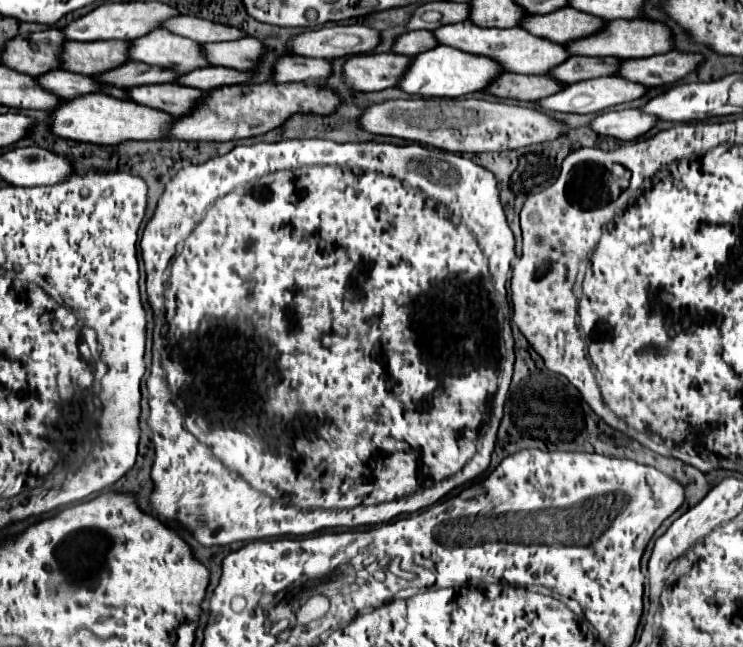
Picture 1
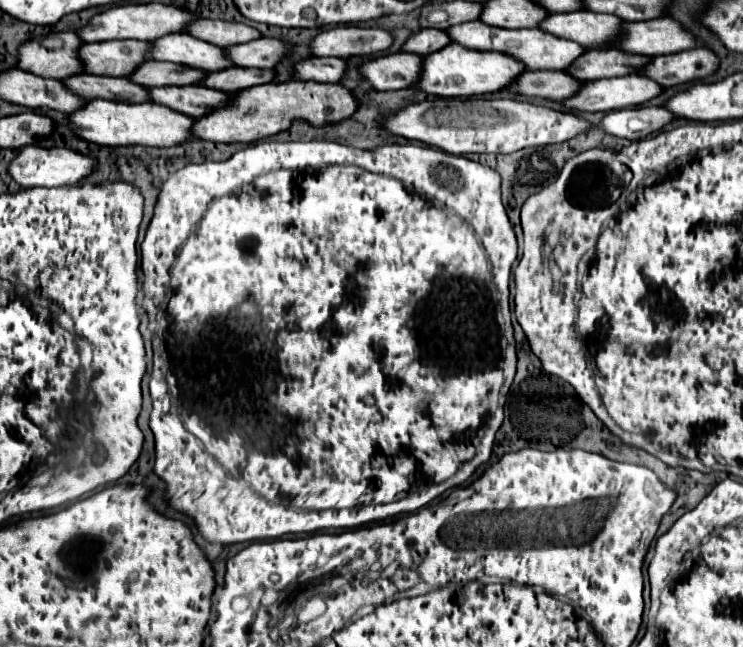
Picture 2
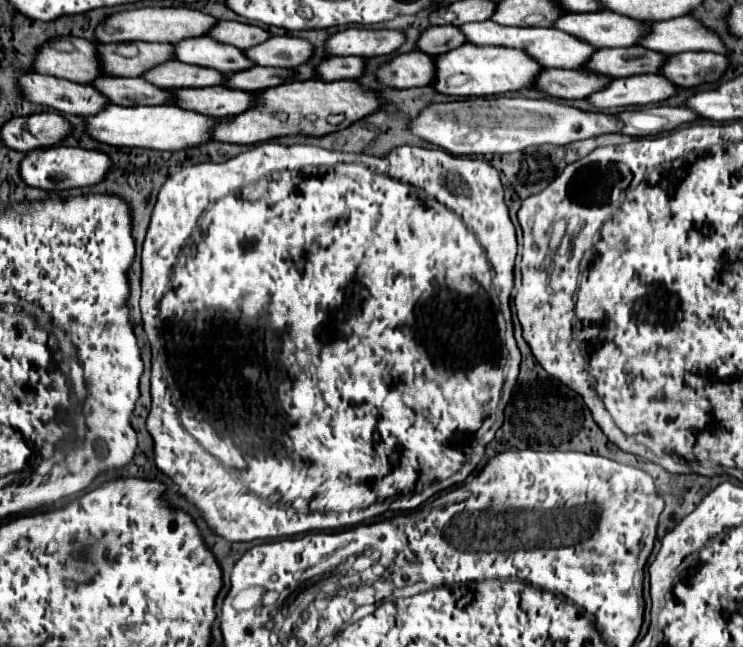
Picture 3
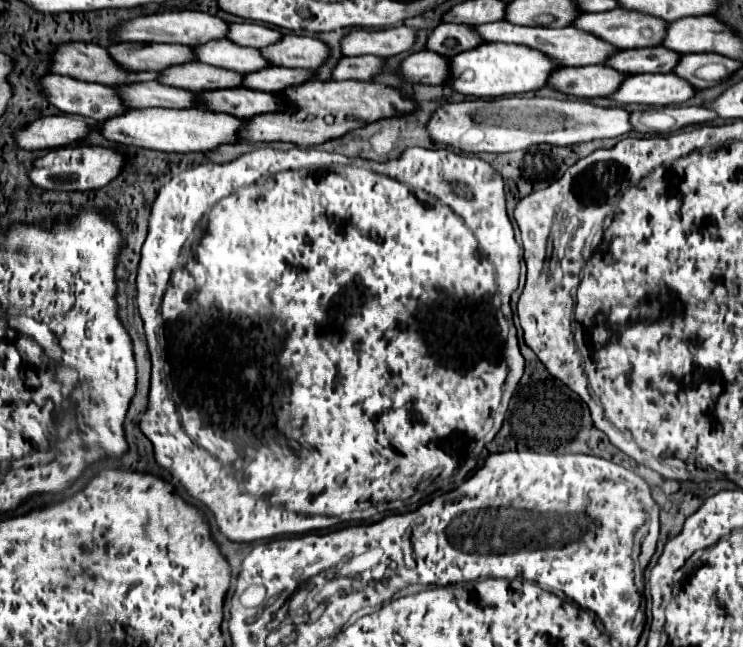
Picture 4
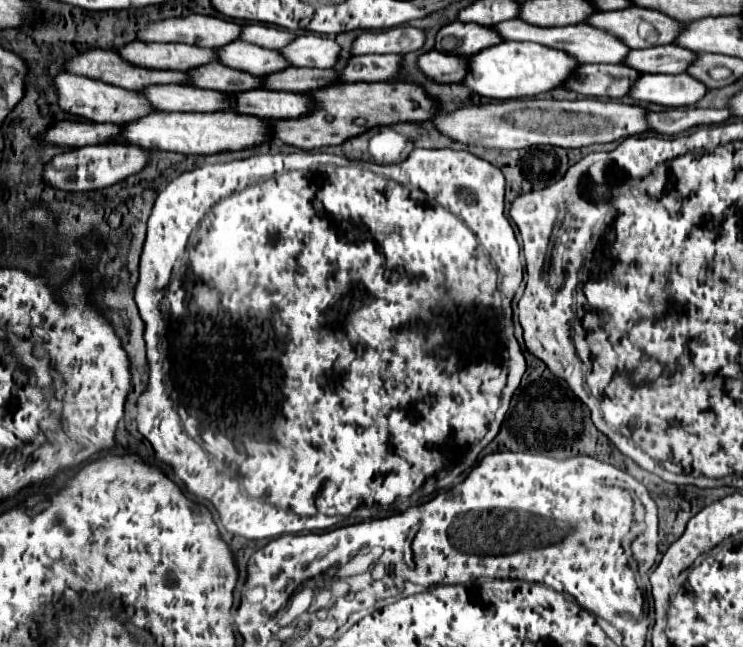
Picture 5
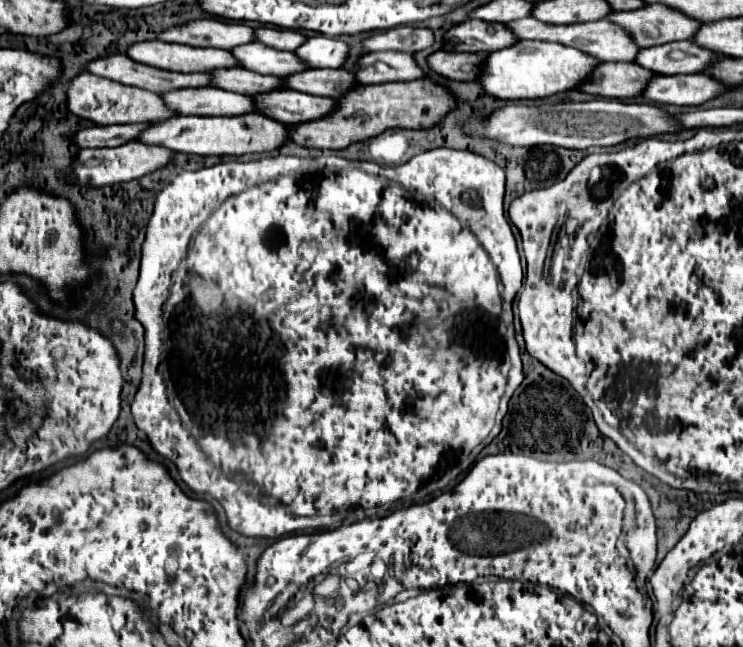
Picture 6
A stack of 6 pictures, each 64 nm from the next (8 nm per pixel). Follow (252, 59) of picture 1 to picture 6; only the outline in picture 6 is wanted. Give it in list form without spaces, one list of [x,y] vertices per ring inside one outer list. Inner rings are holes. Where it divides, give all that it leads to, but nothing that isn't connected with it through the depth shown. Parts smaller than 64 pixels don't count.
[[[312,36],[296,48],[300,62],[308,68],[340,68],[346,60],[348,46],[342,40],[328,36]]]

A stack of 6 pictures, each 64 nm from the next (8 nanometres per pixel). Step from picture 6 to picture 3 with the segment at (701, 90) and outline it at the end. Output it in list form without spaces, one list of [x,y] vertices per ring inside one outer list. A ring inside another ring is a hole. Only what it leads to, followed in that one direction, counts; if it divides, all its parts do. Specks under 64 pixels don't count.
[[[640,74],[628,78],[616,78],[606,88],[596,90],[586,98],[588,104],[606,110],[606,108],[624,108],[624,106],[644,106],[670,98],[678,88],[664,80],[660,74]]]

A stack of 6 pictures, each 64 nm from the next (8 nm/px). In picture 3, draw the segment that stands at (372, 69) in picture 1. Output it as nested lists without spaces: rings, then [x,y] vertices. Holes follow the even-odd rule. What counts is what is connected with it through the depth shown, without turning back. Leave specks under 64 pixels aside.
[[[424,52],[400,54],[386,64],[378,66],[376,78],[382,86],[390,88],[414,88],[428,86],[434,76],[434,58]]]

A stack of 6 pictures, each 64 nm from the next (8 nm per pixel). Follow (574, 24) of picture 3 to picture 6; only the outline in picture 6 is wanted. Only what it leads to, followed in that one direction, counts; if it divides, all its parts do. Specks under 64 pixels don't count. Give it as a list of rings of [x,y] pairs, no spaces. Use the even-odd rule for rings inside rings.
[[[642,6],[638,10],[612,12],[604,20],[624,28],[640,48],[688,40],[700,26],[700,22],[684,18],[684,14],[668,10],[666,6]]]

